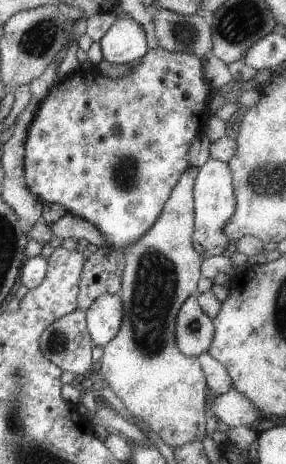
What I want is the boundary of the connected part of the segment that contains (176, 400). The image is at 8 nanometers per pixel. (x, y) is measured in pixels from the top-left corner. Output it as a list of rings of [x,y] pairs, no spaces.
[[[189,165],[176,180],[155,222],[131,244],[124,246],[124,269],[119,295],[123,305],[123,316],[117,334],[102,347],[99,374],[111,387],[130,414],[147,423],[161,440],[175,448],[191,441],[201,441],[205,436],[205,390],[207,383],[195,357],[179,352],[175,344],[174,322],[181,303],[193,292],[200,277],[202,258],[191,247],[194,229],[194,200],[192,186],[198,171]]]

